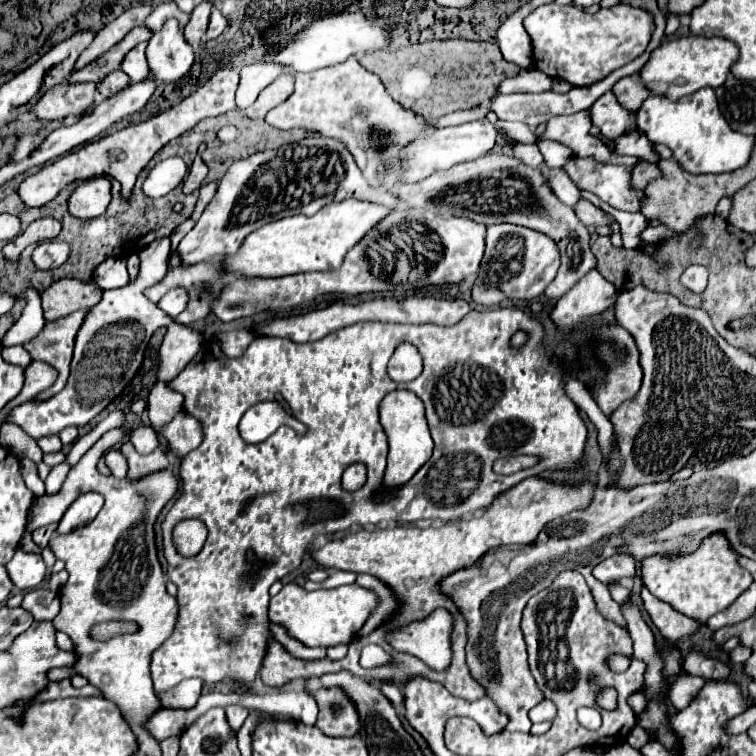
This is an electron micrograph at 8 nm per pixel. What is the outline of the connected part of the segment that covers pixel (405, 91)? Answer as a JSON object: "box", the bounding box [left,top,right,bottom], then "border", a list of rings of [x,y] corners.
{"box":[359,39,521,119],"border":[[[465,39],[417,43],[417,45],[403,47],[399,51],[377,51],[377,53],[359,57],[359,61],[365,69],[379,75],[385,89],[389,89],[389,95],[397,103],[401,103],[405,109],[411,109],[413,113],[417,113],[425,119],[437,119],[443,113],[451,113],[457,109],[473,109],[473,107],[481,105],[483,101],[491,101],[495,95],[499,95],[497,83],[501,83],[505,77],[515,77],[515,73],[521,71],[521,69],[517,69],[517,65],[503,59],[503,55],[495,43],[465,41]]]}

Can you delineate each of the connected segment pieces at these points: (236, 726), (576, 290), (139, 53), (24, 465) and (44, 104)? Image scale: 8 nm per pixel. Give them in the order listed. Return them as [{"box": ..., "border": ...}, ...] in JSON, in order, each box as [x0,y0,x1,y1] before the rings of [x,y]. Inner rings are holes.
[{"box":[225,705,249,733],"border":[[[239,705],[237,707],[227,707],[225,711],[227,711],[227,721],[229,721],[231,729],[237,733],[241,729],[241,725],[245,723],[245,719],[249,717],[249,711],[245,707],[239,707]]]},{"box":[551,271,617,331],"border":[[[589,271],[569,293],[565,293],[551,309],[551,319],[561,331],[573,329],[585,317],[597,315],[611,307],[617,299],[617,291],[607,283],[599,271]]]},{"box":[121,43,149,83],"border":[[[139,43],[135,49],[131,49],[123,63],[121,63],[121,71],[125,71],[131,79],[131,83],[143,81],[149,75],[149,65],[147,65],[147,57],[145,57],[145,47],[147,43]]]},{"box":[21,459,45,497],"border":[[[23,459],[21,461],[21,469],[23,469],[23,479],[29,485],[29,489],[33,489],[33,493],[37,497],[43,495],[45,493],[45,485],[43,485],[43,481],[37,475],[37,465],[31,459]]]},{"box":[31,83,97,119],"border":[[[63,83],[53,87],[31,113],[39,119],[65,119],[67,115],[81,115],[93,105],[97,83]]]}]

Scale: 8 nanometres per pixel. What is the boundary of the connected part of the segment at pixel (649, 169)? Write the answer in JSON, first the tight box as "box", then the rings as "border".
{"box":[631,159,661,189],"border":[[[639,159],[633,167],[631,167],[631,181],[633,181],[633,189],[645,189],[647,183],[651,179],[661,177],[661,169],[657,163],[649,163],[645,159]]]}

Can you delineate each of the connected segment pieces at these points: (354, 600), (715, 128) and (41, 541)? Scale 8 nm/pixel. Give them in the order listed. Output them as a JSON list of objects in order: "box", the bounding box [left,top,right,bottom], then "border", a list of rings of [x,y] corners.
[{"box":[269,583,375,647],"border":[[[287,583],[283,589],[271,597],[269,605],[269,621],[287,629],[289,637],[301,641],[307,647],[333,647],[337,643],[351,643],[355,631],[361,629],[365,619],[375,607],[375,593],[353,585],[341,585],[335,589],[319,589],[305,591],[297,583]]]},{"box":[637,87,753,173],"border":[[[710,87],[701,88],[699,91],[679,101],[669,101],[667,97],[649,97],[643,107],[637,113],[637,129],[647,135],[651,143],[663,143],[673,151],[673,157],[683,165],[685,171],[689,173],[727,173],[743,167],[749,161],[749,155],[753,151],[753,137],[735,133],[725,117],[721,117],[719,103],[714,89]]]},{"box":[33,525,57,549],"border":[[[47,525],[47,527],[41,527],[41,529],[35,529],[33,531],[33,541],[41,547],[41,549],[45,549],[47,547],[47,543],[49,543],[49,539],[53,537],[53,533],[55,533],[55,529],[57,529],[57,525]]]}]

